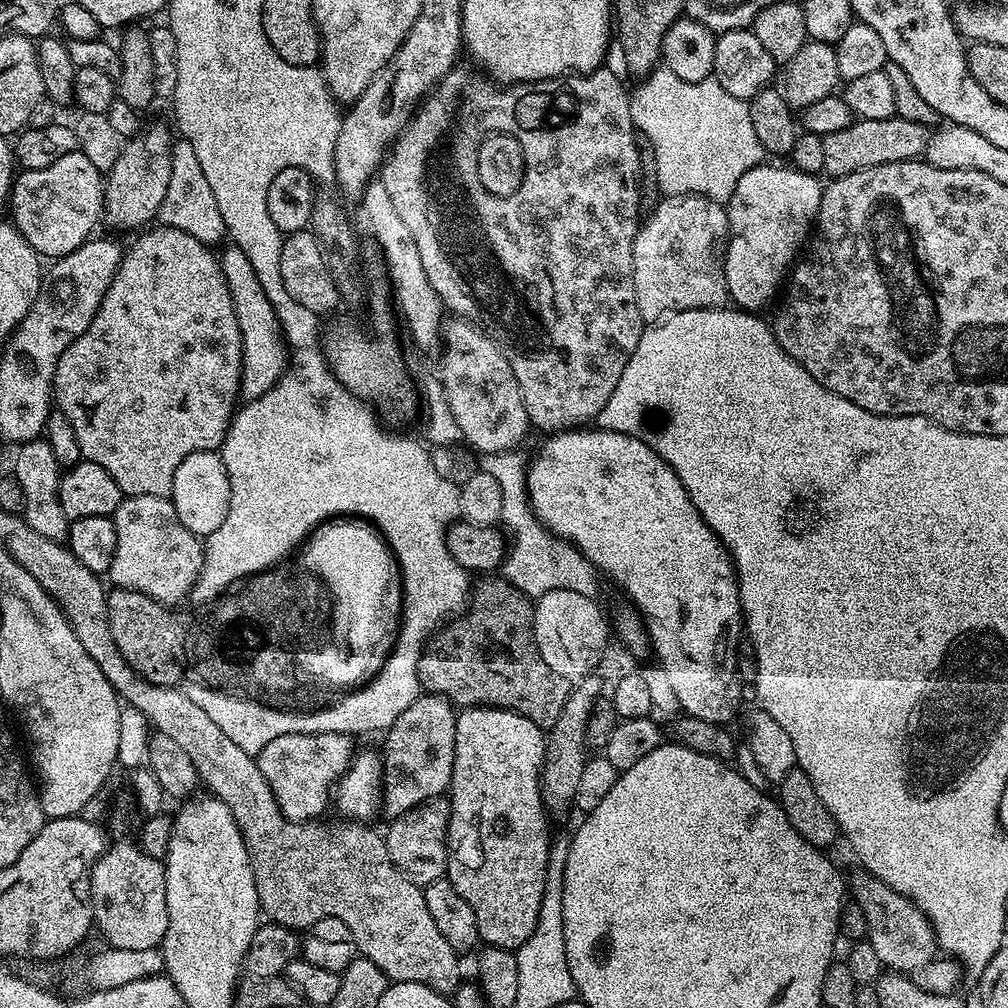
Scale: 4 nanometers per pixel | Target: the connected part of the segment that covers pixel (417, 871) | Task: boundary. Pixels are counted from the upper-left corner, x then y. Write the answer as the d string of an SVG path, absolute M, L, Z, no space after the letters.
M447 799L427 800L414 810L395 817L386 831L384 841L390 850L390 858L406 878L421 886L441 879L448 871L448 819L451 803Z

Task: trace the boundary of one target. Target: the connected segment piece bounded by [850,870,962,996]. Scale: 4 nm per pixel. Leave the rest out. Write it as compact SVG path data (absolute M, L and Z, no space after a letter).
M856 870L850 876L850 896L860 907L862 914L866 914L866 942L874 946L885 969L908 977L919 988L934 992L937 996L951 996L957 991L955 988L960 984L961 965L955 959L942 955L936 942L936 931L917 904L863 870Z

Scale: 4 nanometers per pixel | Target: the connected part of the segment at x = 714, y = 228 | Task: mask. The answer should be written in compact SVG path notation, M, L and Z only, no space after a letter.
M683 195L667 196L659 201L647 213L646 219L641 223L640 229L634 238L634 298L638 298L638 314L646 322L656 322L661 318L682 310L691 308L714 308L723 305L729 299L726 278L724 277L724 250L728 242L728 214L723 203L712 200L710 197Z

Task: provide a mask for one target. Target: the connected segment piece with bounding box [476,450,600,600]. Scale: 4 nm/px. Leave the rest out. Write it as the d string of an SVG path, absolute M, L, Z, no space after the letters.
M518 450L479 455L477 469L495 478L502 493L501 527L510 535L510 543L501 564L500 574L529 598L537 598L552 590L574 590L596 600L600 590L595 568L572 544L555 537L531 510L527 491L527 459Z

